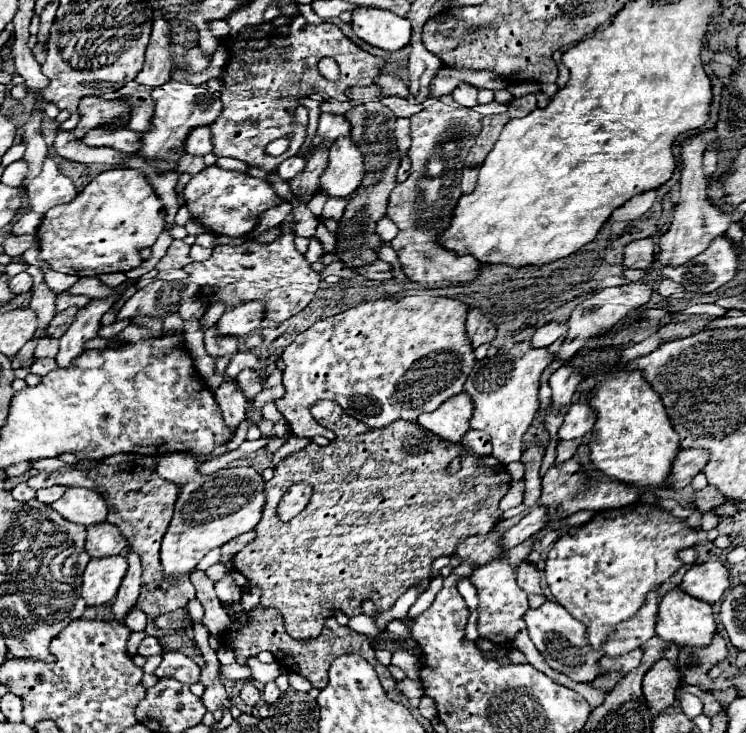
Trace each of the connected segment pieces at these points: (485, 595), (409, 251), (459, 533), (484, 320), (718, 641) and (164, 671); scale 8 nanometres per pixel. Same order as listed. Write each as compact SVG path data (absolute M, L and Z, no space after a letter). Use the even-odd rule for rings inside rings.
M536 537L522 541L506 557L496 559L484 567L478 567L470 577L470 581L478 589L478 597L480 597L478 631L480 631L480 637L490 639L492 643L506 643L508 639L514 639L514 635L518 631L526 629L524 613L528 611L528 595L516 585L516 569L530 555L534 541L536 541Z
M428 99L422 105L424 109L412 117L412 147L408 151L410 175L390 193L386 217L400 229L390 245L398 253L408 279L422 285L436 285L442 281L466 285L476 279L480 267L478 261L474 261L472 255L458 257L442 249L436 245L436 237L440 235L442 225L450 223L452 209L462 195L462 167L476 135L482 129L484 115L474 113L452 99Z
M316 401L316 405L312 405L312 415L314 419L318 419L318 423L322 425L330 425L336 431L336 441L326 445L326 447L318 447L318 445L308 445L302 451L296 451L292 455L288 455L286 459L282 459L276 467L274 467L274 477L270 481L266 481L266 505L262 511L262 519L256 525L256 539L252 543L248 543L236 557L234 557L234 567L248 579L254 581L260 589L262 589L262 605L264 607L276 607L282 617L284 617L284 629L288 635L292 635L296 641L304 643L304 641L312 641L322 633L324 621L328 617L334 615L334 611L342 611L348 617L360 615L362 613L362 603L364 601L372 601L378 609L378 615L392 609L392 605L398 601L398 597L402 597L408 589L412 587L422 587L422 591L428 589L430 585L430 569L432 569L432 561L442 557L442 555L454 555L456 547L470 535L486 535L488 531L492 531L492 527L496 525L496 521L502 517L502 511L498 507L500 499L508 493L510 487L510 473L506 471L506 465L500 465L500 461L496 461L492 455L472 455L472 453L462 453L464 447L460 443L450 443L450 441L440 441L440 437L436 437L434 433L428 433L426 429L420 429L420 425L416 421L396 421L384 429L368 429L364 423L356 421L354 417L346 415L340 405L336 405L336 401ZM332 423L348 423L342 429L336 429L338 425ZM454 457L462 457L462 469L456 475L448 475L446 467ZM294 483L308 483L312 485L314 493L310 503L306 505L306 509L296 515L292 521L282 523L276 515L276 507L278 501L282 499L282 495L286 493L286 489Z
M470 309L466 327L468 327L468 339L472 341L474 347L490 343L496 337L496 327L488 321L488 317L480 309Z
M714 635L708 647L682 647L678 655L680 671L684 673L684 681L688 685L698 685L704 691L714 691L714 681L710 679L708 671L726 659L726 641L720 635Z
M168 651L162 657L162 663L154 671L158 678L174 678L186 685L200 681L200 667L180 651Z

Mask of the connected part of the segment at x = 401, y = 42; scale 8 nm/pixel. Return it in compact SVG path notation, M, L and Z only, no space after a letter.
M360 7L352 13L352 29L358 39L384 51L404 49L412 35L408 19L398 17L392 11L372 7Z

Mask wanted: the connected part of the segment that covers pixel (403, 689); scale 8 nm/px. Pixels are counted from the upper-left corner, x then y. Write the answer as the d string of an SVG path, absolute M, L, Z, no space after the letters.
M400 681L398 683L398 691L404 695L404 697L408 697L408 699L412 699L412 697L422 697L424 695L424 689L422 689L422 685L420 685L420 681Z

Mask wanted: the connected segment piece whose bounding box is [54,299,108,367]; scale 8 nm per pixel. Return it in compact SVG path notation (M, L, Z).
M92 299L86 307L78 309L74 323L60 337L60 351L54 357L58 367L68 367L78 355L84 353L84 343L90 337L96 337L100 329L100 319L108 311L108 303L100 299Z

